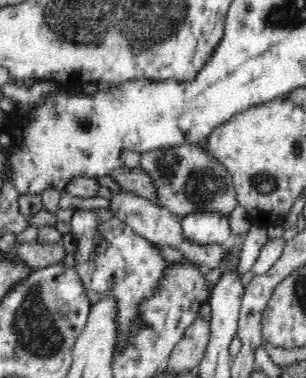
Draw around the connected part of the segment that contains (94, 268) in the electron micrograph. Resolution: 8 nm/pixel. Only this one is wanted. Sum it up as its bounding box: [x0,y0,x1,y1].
[70,208,169,357]

